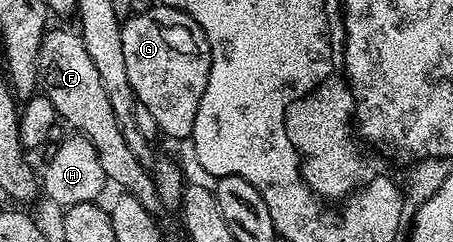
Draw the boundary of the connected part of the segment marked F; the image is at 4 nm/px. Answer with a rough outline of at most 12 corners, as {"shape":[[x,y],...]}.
{"shape":[[48,30],[39,91],[98,150],[109,181],[157,218],[153,173],[134,158],[75,31]]}

